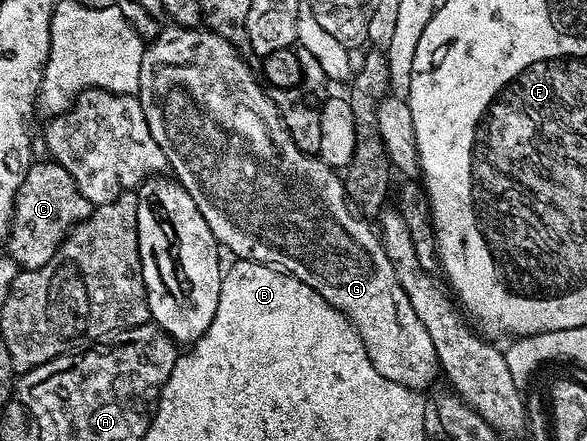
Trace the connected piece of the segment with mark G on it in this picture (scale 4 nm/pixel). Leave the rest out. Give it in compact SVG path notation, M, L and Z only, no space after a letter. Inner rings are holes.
M173 24L167 25L166 27L159 29L158 34L149 39L148 45L142 51L142 63L140 64L140 84L138 85L138 92L136 97L140 100L140 104L144 108L144 120L148 120L148 128L152 132L152 140L156 140L156 144L160 144L160 148L164 152L166 157L166 165L172 171L173 177L180 183L183 188L188 192L188 196L192 196L192 200L196 200L196 208L200 208L200 216L204 216L204 220L208 220L208 228L212 228L212 232L216 236L219 247L228 249L234 253L233 257L235 259L244 261L244 262L259 262L265 266L274 266L277 270L282 270L286 274L291 274L296 276L296 280L300 280L304 284L308 284L308 288L312 288L316 292L320 292L320 296L324 296L324 300L328 300L328 304L332 304L332 308L339 310L346 319L348 319L352 325L356 328L356 332L360 336L360 340L364 344L364 348L368 352L368 360L372 360L372 368L376 368L376 372L380 372L380 376L384 376L388 380L392 380L396 384L404 384L410 390L416 390L419 392L425 391L425 386L433 380L434 377L439 377L440 369L438 358L435 348L433 348L432 339L428 336L428 331L424 328L424 323L416 316L415 310L412 309L412 304L408 300L407 294L404 292L404 288L400 288L400 280L396 280L396 272L392 272L392 260L388 260L388 256L384 252L382 247L382 239L376 233L375 227L374 230L369 226L367 219L363 217L361 213L352 205L350 197L346 194L346 183L344 181L343 175L339 171L333 170L328 164L324 164L321 158L313 154L305 154L293 143L292 136L289 134L288 128L282 122L281 112L277 103L270 98L267 87L263 85L260 81L259 75L254 74L250 71L250 66L241 58L239 47L233 46L228 40L224 40L215 34L213 30L209 28L199 28L196 26L175 26Z

